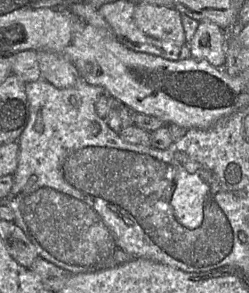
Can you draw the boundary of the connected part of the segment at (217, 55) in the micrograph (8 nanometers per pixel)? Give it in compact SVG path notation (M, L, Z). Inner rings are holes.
M200 22L189 42L191 58L206 60L216 68L224 67L226 32L212 22Z

